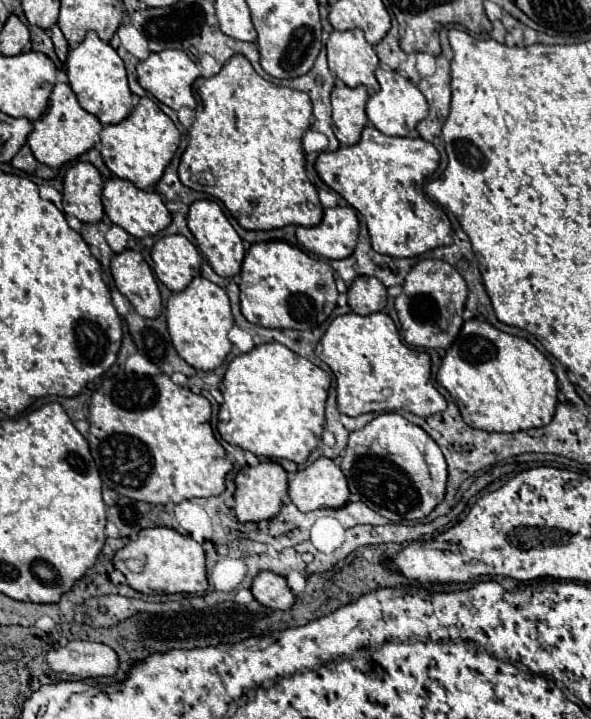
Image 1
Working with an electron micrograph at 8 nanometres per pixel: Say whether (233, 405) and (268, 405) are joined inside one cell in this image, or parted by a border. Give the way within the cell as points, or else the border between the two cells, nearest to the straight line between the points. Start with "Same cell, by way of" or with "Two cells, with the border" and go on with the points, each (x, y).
Same cell, by way of (251, 405)

